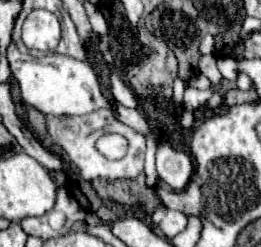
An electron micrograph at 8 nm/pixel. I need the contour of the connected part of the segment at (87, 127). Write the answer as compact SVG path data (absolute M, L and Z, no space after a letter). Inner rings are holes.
M102 108L96 112L90 112L86 116L48 116L46 118L48 134L50 138L70 156L70 160L78 166L80 174L84 180L94 180L94 178L106 178L106 180L120 180L120 178L136 178L144 170L144 152L146 152L146 138L122 124L112 108ZM114 132L122 134L128 140L128 152L122 160L108 160L100 156L96 142L102 134Z

